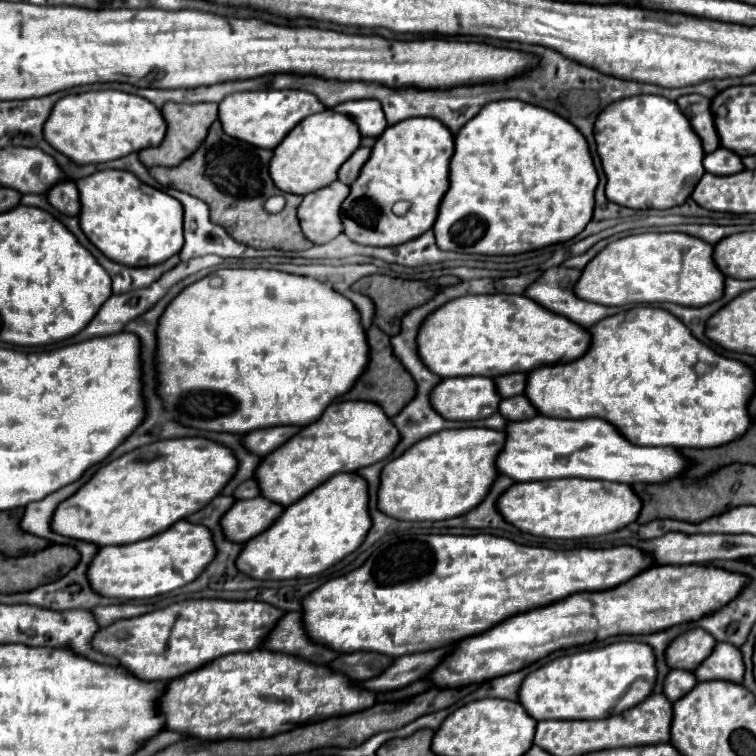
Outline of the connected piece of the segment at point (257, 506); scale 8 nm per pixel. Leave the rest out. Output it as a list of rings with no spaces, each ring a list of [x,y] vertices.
[[[266,497],[236,501],[222,517],[222,529],[230,541],[246,543],[264,533],[282,513],[284,507]]]

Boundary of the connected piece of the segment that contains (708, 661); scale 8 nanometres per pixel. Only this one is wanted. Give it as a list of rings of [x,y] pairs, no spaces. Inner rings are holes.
[[[716,643],[712,653],[692,671],[698,681],[712,681],[712,679],[724,679],[742,683],[744,675],[744,663],[742,653],[738,647],[730,643]]]

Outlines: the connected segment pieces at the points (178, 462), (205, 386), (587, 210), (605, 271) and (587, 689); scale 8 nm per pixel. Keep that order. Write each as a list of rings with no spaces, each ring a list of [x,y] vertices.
[[[184,437],[184,439],[166,439],[156,441],[144,447],[138,447],[120,459],[104,465],[80,491],[76,491],[66,503],[58,505],[54,513],[54,531],[72,539],[86,539],[90,543],[106,545],[126,545],[142,539],[150,539],[166,529],[170,529],[176,521],[186,519],[188,515],[204,509],[214,497],[222,493],[228,481],[234,477],[238,469],[238,461],[234,453],[216,441],[204,437]]]
[[[222,269],[216,273],[206,275],[204,279],[192,283],[186,287],[164,311],[164,315],[158,321],[158,379],[160,387],[158,393],[162,397],[164,409],[170,413],[172,419],[180,421],[186,427],[206,429],[206,431],[226,431],[226,433],[242,433],[256,431],[262,427],[274,427],[274,425],[310,425],[314,423],[322,411],[344,393],[354,387],[362,371],[366,371],[368,363],[368,343],[366,343],[366,331],[360,321],[360,311],[356,305],[346,299],[342,293],[334,291],[330,285],[320,283],[318,279],[304,277],[304,275],[292,275],[292,273],[280,273],[274,269]]]
[[[522,101],[486,103],[454,137],[454,157],[450,163],[450,187],[440,203],[434,223],[436,243],[442,251],[478,255],[516,255],[576,237],[592,219],[594,189],[598,173],[594,169],[588,143],[564,117]]]
[[[640,233],[608,243],[582,271],[578,295],[602,305],[678,303],[702,307],[724,295],[724,273],[712,259],[714,247],[686,233]]]
[[[620,641],[554,661],[528,673],[518,699],[530,717],[542,720],[596,720],[622,713],[650,695],[656,681],[654,653],[644,643]]]

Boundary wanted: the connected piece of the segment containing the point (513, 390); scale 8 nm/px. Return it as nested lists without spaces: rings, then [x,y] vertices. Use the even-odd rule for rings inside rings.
[[[502,375],[502,379],[494,379],[498,393],[506,397],[516,397],[522,395],[526,389],[526,375]]]

